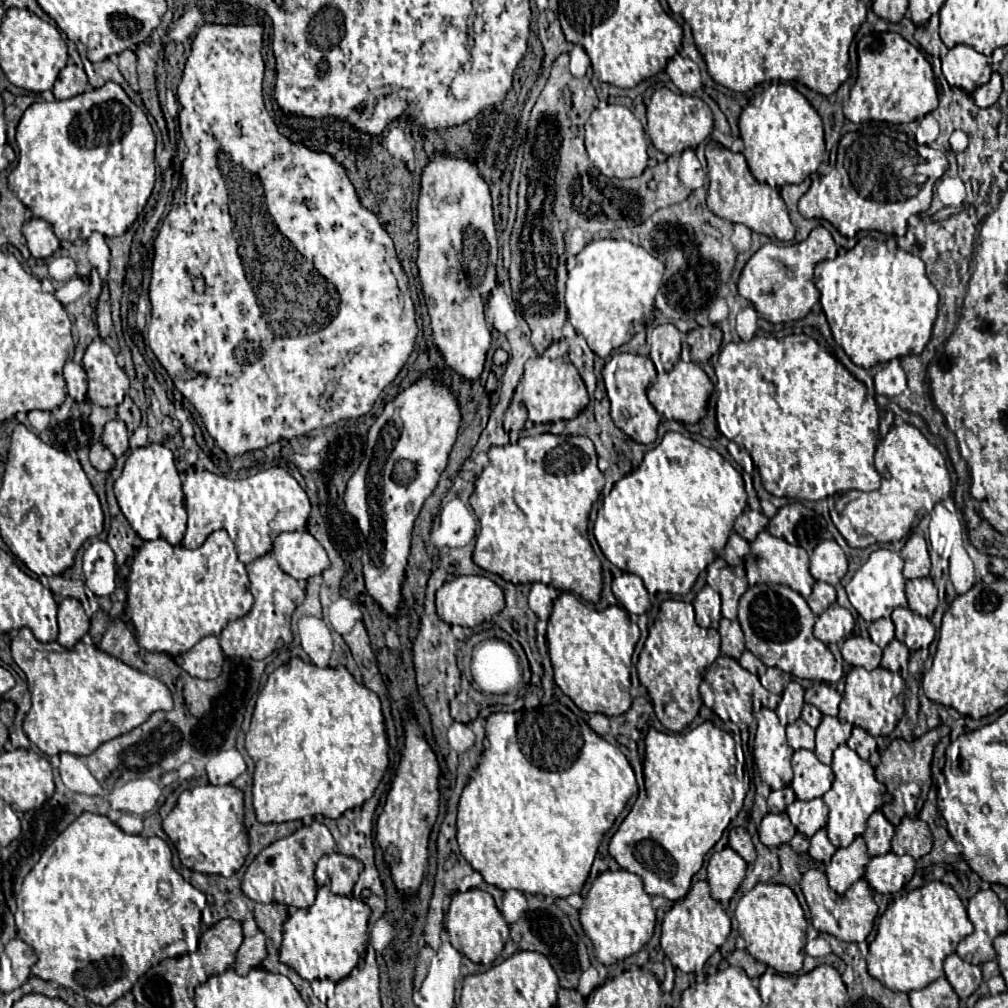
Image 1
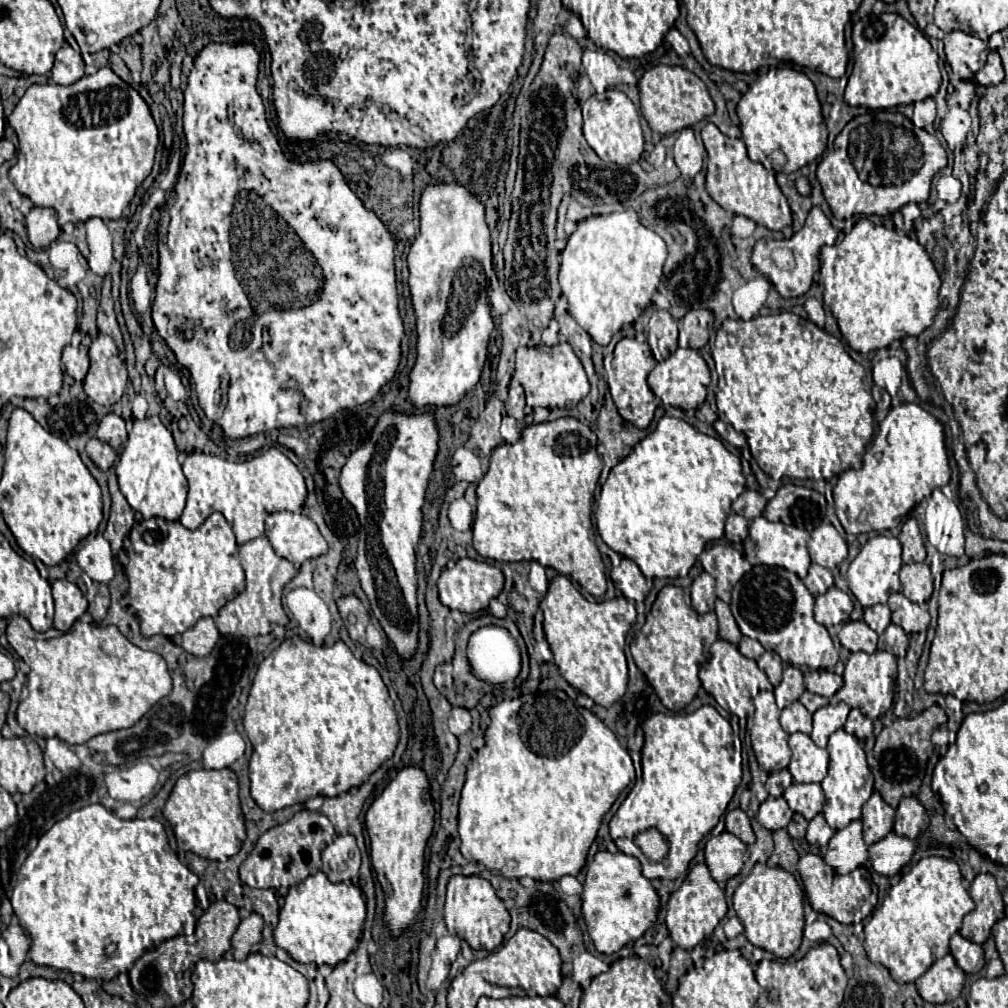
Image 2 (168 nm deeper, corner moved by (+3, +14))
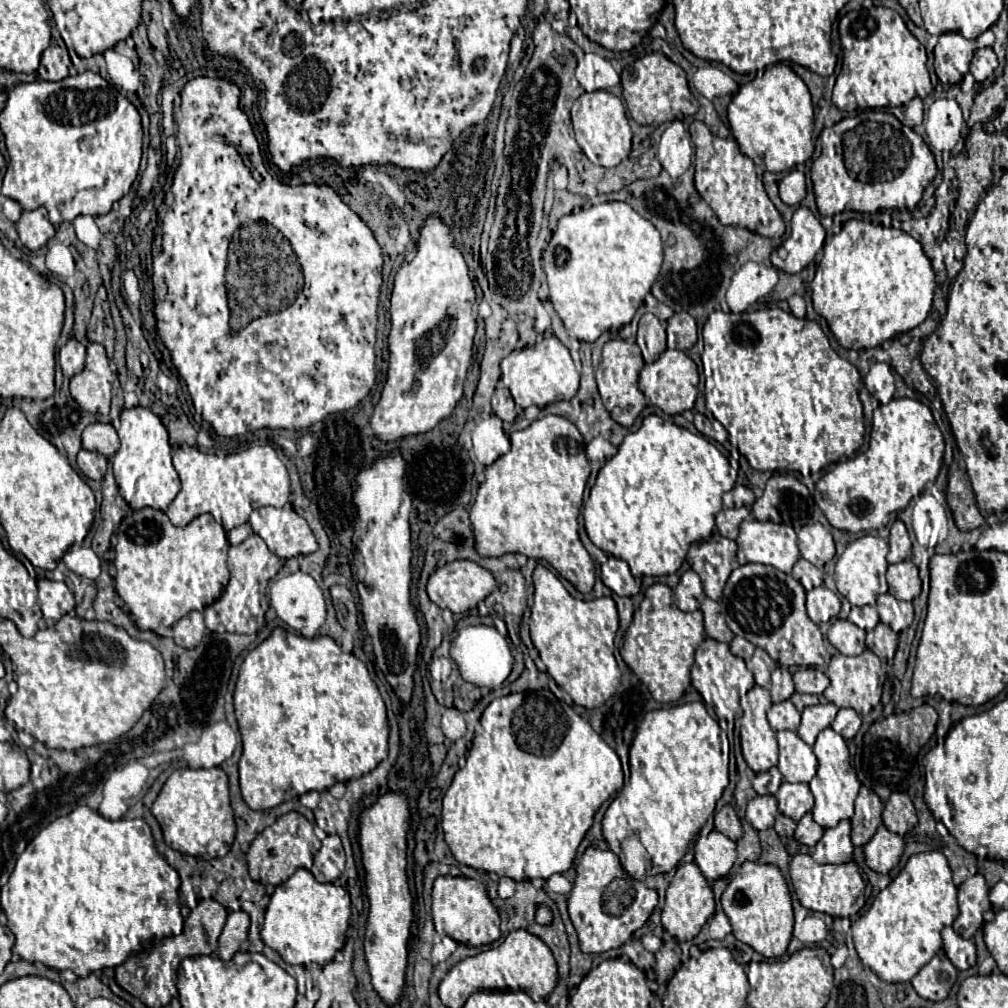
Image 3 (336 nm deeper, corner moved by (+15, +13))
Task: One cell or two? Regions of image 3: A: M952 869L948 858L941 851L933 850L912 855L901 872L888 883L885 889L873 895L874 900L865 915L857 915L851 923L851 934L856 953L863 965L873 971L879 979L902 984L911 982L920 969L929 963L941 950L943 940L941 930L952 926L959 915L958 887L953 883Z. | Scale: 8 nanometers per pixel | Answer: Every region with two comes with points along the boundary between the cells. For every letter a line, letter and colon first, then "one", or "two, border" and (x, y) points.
A: one

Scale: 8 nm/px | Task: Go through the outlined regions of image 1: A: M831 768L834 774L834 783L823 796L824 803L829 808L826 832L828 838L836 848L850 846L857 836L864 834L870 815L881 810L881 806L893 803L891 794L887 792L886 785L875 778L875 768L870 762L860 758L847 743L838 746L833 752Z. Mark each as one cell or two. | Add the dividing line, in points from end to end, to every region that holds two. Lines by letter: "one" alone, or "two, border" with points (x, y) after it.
A: one

